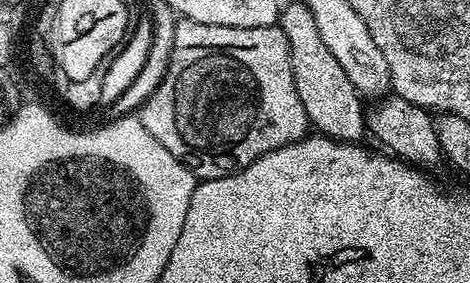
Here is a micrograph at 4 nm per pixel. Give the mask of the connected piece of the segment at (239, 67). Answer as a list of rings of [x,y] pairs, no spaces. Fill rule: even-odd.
[[[179,19],[176,22],[175,34],[171,37],[171,58],[167,61],[167,70],[164,71],[159,86],[152,91],[151,98],[144,103],[141,120],[145,131],[149,131],[149,135],[153,135],[153,139],[157,139],[157,143],[161,143],[161,147],[165,147],[165,151],[174,155],[186,169],[190,169],[196,178],[212,181],[218,177],[225,177],[229,173],[236,173],[239,169],[249,167],[249,163],[253,163],[261,155],[308,136],[309,122],[305,115],[305,107],[297,95],[297,87],[293,87],[289,43],[278,24],[269,27],[225,27],[224,25],[197,23],[186,19]]]

